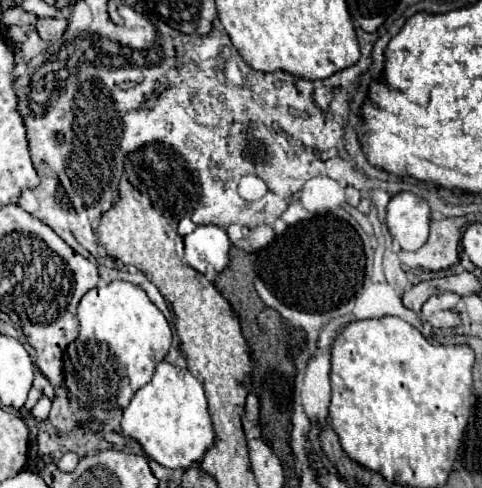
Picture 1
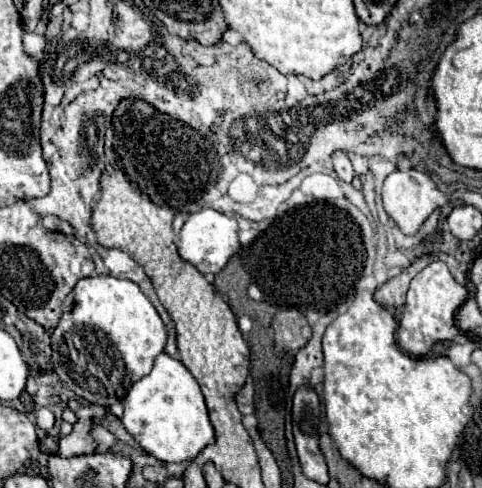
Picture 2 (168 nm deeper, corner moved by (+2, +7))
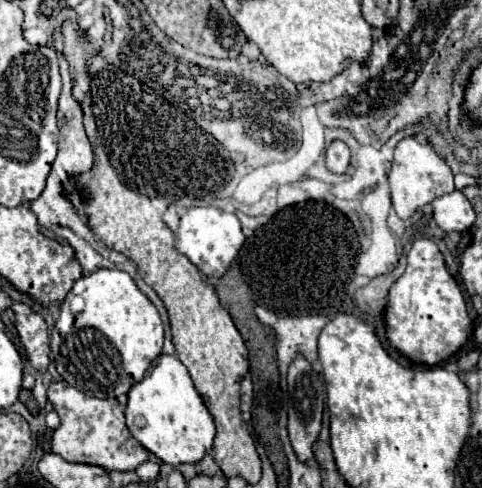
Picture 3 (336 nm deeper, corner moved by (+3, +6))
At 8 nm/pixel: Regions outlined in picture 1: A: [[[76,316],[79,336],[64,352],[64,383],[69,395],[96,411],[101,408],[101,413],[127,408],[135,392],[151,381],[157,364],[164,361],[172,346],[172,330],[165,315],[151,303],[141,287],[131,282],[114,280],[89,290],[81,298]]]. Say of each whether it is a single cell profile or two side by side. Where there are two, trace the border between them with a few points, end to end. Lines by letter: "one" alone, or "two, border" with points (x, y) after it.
A: one

